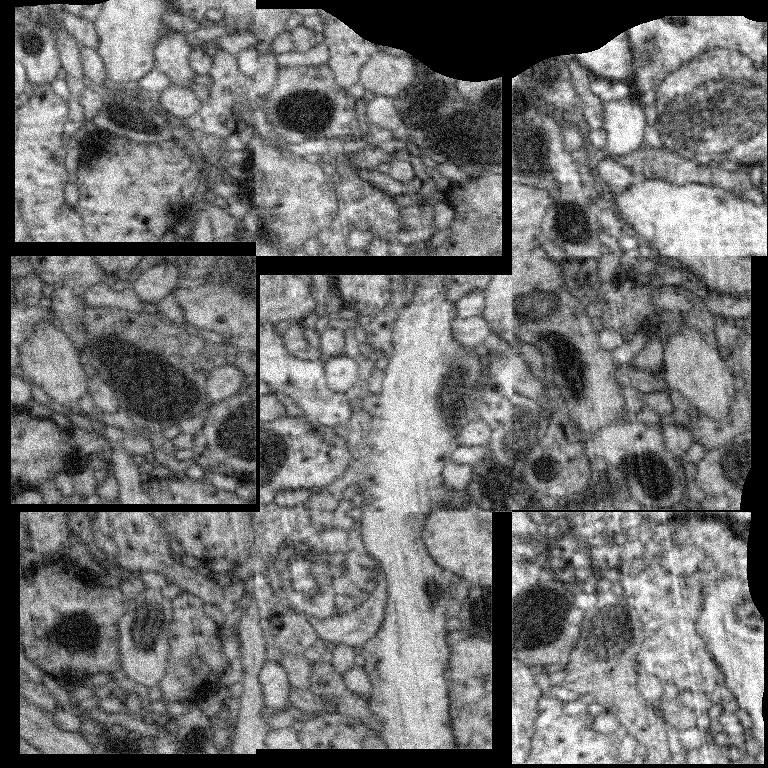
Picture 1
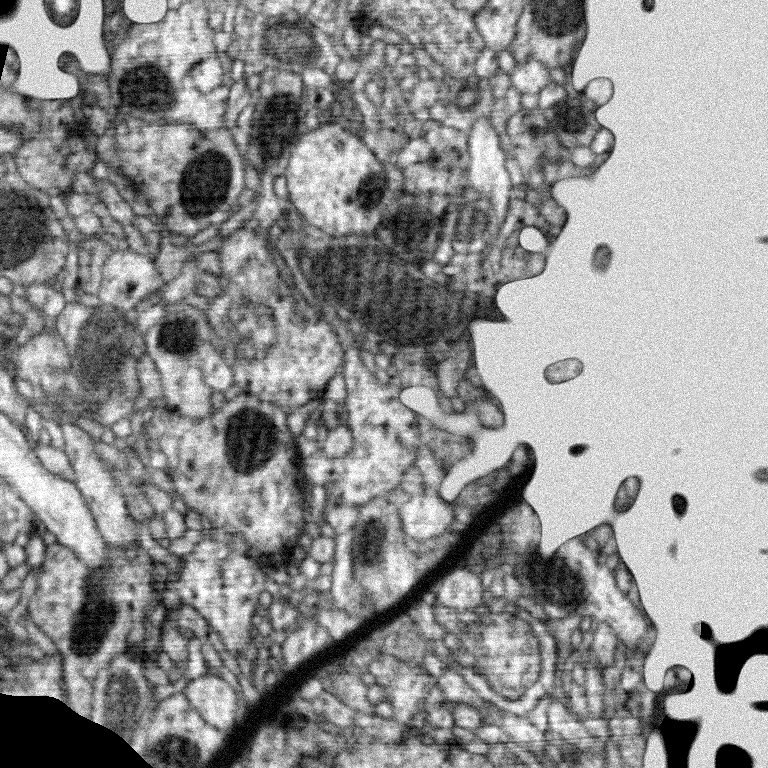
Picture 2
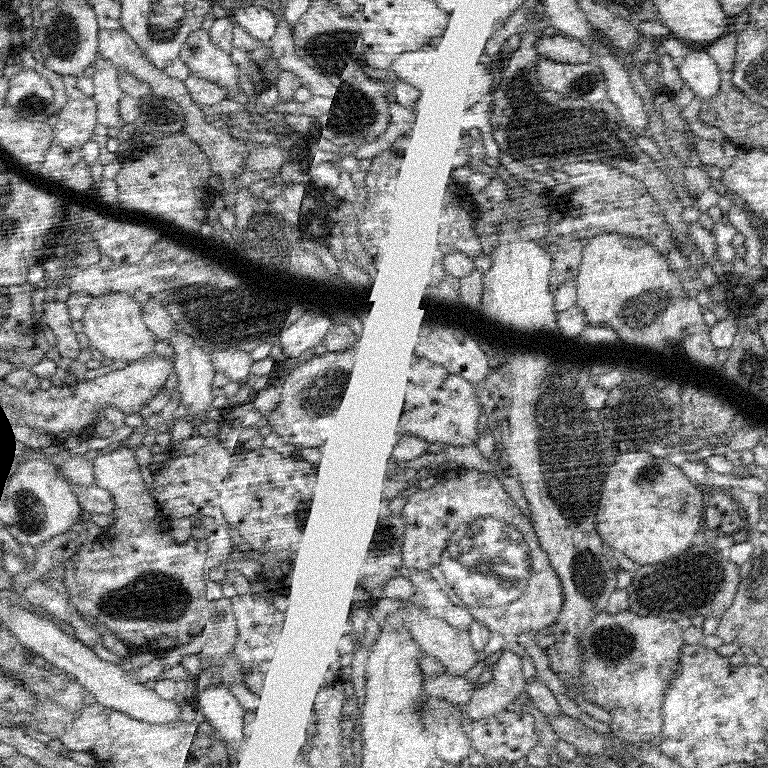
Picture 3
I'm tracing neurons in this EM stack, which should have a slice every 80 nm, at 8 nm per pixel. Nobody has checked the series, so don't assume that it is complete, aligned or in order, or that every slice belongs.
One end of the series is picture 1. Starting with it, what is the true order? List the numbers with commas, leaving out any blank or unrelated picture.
1, 3, 2

